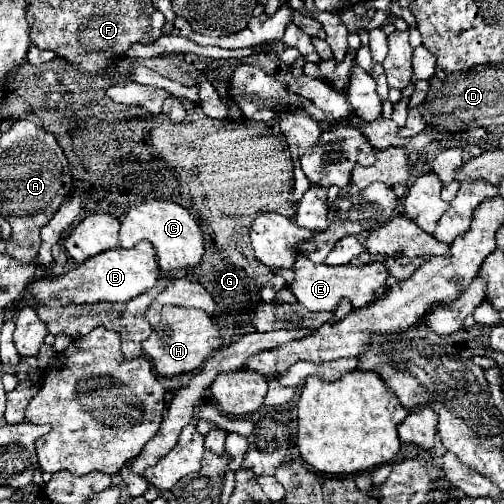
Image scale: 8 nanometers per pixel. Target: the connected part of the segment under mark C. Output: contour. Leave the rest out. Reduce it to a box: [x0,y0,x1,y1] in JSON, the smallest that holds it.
[121,199,205,271]

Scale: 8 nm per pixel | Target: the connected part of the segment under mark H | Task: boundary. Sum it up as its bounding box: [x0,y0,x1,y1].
[143,306,221,377]

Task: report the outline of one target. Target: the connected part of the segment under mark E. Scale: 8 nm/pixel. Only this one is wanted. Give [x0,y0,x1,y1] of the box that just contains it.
[289,255,389,311]

